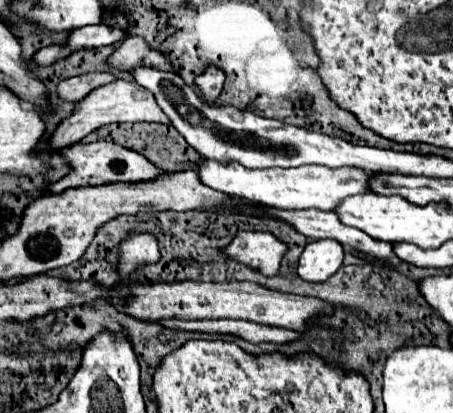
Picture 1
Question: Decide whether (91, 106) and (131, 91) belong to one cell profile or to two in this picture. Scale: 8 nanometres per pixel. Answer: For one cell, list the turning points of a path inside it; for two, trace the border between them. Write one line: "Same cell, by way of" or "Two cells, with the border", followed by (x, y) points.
Same cell, by way of (111, 102)

